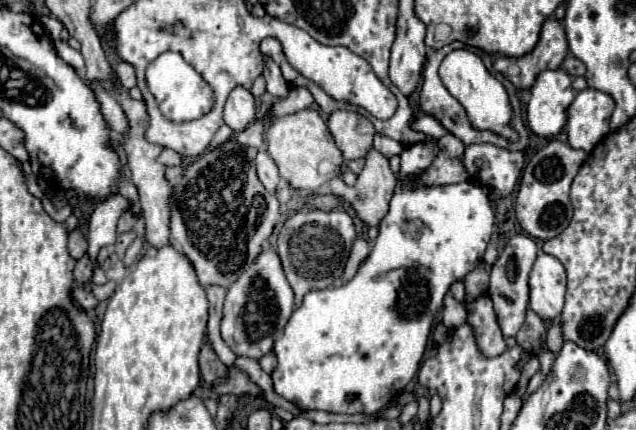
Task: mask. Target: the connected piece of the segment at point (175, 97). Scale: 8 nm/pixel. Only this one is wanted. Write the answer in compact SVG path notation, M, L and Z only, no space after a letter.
M164 52L160 54L146 70L146 82L148 88L160 108L160 112L170 120L170 122L192 122L196 118L202 118L204 114L208 114L208 110L212 110L214 102L214 94L212 88L208 86L208 82L204 82L204 78L194 70L194 66L190 66L180 54L176 52Z

